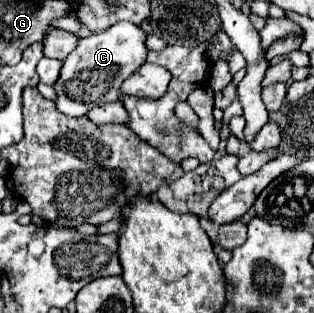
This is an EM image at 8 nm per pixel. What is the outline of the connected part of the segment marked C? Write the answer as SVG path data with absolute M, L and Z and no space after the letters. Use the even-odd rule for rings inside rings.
M118 22L104 32L78 40L76 48L62 62L60 76L54 82L56 108L62 114L78 118L92 110L92 106L102 106L106 102L118 100L120 84L124 82L124 78L128 78L128 74L132 74L146 62L148 50L144 46L144 40L146 32L132 22Z

